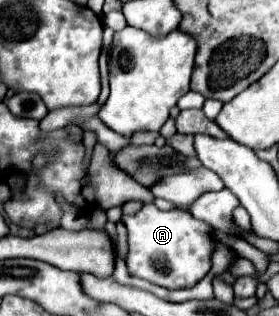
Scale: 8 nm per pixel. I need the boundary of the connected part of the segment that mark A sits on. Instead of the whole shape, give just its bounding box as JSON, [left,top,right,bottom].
[123,204,215,288]

